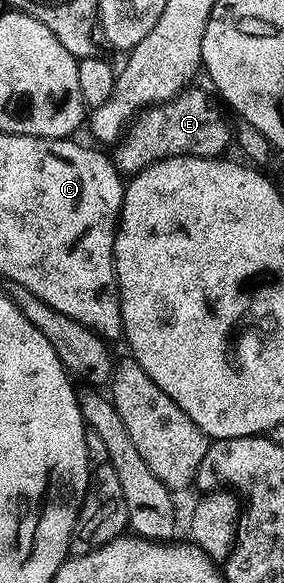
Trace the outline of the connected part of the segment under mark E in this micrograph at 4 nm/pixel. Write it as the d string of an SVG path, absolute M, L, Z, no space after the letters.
M186 89L176 99L167 103L155 103L151 107L138 111L131 122L124 128L123 134L116 140L111 151L111 158L118 171L132 177L143 168L158 163L160 159L167 157L179 157L180 155L194 155L204 159L215 159L226 154L225 146L231 143L231 127L219 112L213 108L213 103L201 91Z

